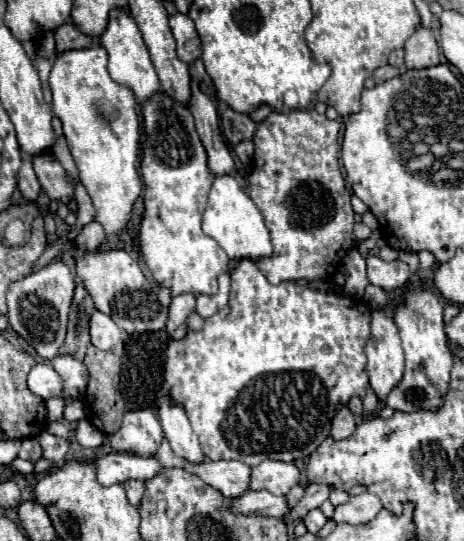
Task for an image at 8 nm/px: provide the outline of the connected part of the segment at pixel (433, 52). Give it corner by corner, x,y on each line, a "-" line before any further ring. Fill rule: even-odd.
418,28
404,44
406,68
430,68
440,62
440,48
430,28

